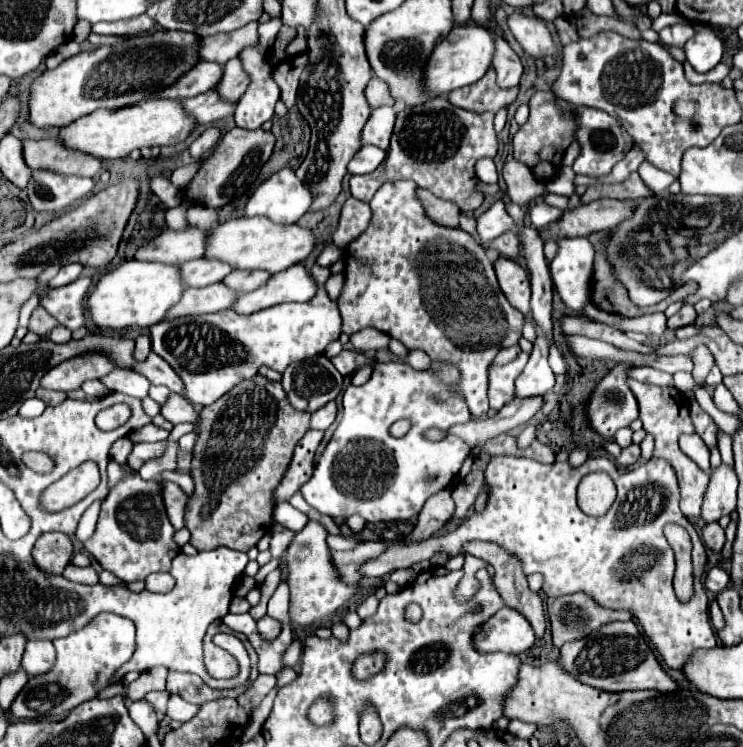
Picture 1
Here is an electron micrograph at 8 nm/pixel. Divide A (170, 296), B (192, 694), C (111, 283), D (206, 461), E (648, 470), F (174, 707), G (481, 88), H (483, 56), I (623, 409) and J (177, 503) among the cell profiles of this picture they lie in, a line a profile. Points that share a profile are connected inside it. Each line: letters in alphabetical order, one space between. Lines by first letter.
A C
B
D
E
F
G
H
I
J

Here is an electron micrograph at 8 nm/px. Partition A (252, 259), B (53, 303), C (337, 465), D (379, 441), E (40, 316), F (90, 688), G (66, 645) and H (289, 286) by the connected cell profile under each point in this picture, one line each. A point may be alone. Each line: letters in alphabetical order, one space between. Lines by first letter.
A
B
C D
E
F G
H

